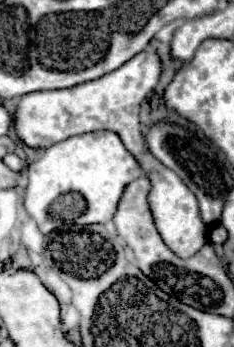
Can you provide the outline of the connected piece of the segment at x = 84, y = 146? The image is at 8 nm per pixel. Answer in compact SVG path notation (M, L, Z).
M111 131L83 133L77 137L69 137L61 143L55 143L49 149L45 149L39 159L29 163L27 173L29 183L25 189L25 209L35 219L35 223L43 233L61 227L61 223L67 223L67 219L81 225L111 221L125 185L143 175L137 159L123 147L121 139Z

